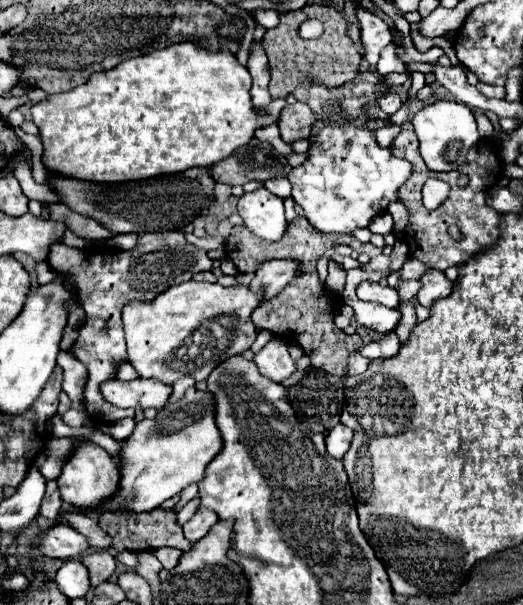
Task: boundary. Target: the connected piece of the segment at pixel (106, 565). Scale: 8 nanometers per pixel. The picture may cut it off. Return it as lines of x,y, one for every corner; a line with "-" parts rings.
106,552
84,554
80,560
82,560
84,566
88,568
88,574
90,574
90,586
92,586
92,588
98,586
98,584
102,584
102,582
106,582
106,580
112,576
114,568
116,568
114,558
112,558
110,554
106,554

